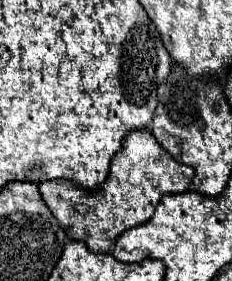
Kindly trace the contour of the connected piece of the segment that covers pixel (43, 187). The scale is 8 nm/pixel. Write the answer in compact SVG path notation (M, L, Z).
M145 127L125 135L121 151L117 151L111 159L111 171L105 183L91 189L91 193L67 179L45 181L39 185L39 191L49 211L57 217L71 239L83 241L93 253L105 253L123 231L149 221L163 195L187 191L193 175L195 171L165 153L153 133Z

